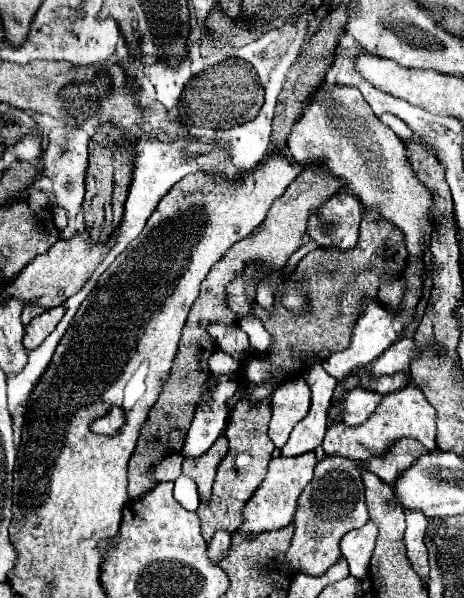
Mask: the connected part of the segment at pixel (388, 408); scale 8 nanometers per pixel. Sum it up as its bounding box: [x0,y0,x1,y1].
[323,386,437,460]

